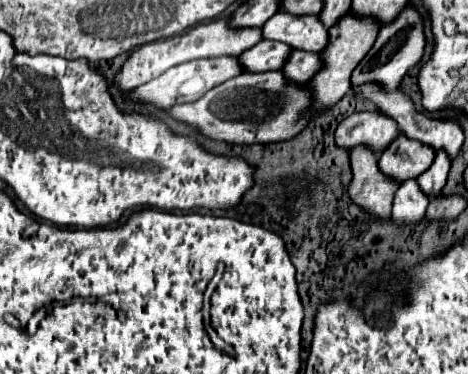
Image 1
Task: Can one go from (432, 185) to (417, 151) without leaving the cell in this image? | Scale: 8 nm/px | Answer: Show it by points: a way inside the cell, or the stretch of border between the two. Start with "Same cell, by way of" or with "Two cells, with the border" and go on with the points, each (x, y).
Two cells, with the border (417, 179), (418, 177), (420, 177), (422, 173), (425, 173), (425, 170), (428, 170), (431, 167), (431, 164), (435, 159), (436, 151)

